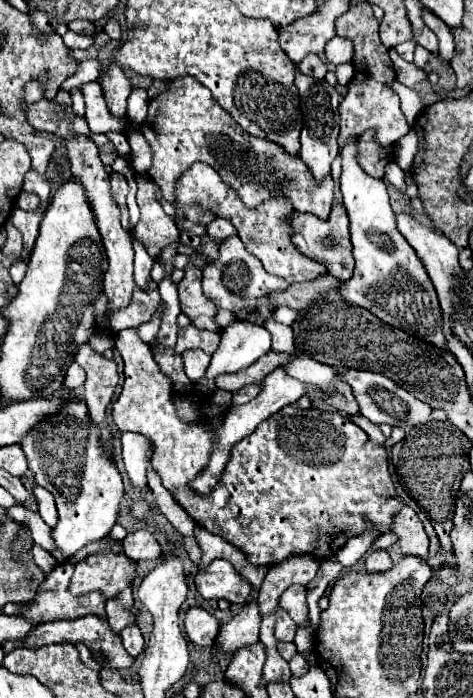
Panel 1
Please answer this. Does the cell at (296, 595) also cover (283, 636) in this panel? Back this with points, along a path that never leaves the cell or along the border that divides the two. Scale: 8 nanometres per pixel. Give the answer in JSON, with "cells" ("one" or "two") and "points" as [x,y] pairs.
{"cells":"two","points":[[279,605],[284,610],[286,610],[286,612],[292,617],[292,620],[294,620],[294,622],[297,624],[297,627]]}

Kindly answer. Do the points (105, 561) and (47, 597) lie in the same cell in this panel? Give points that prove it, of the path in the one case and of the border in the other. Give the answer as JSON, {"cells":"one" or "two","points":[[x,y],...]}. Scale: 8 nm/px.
{"cells":"two","points":[[107,599],[104,593],[100,591],[88,592],[79,596],[73,595],[70,590],[70,584],[76,564],[92,554],[109,550],[112,541]]}

